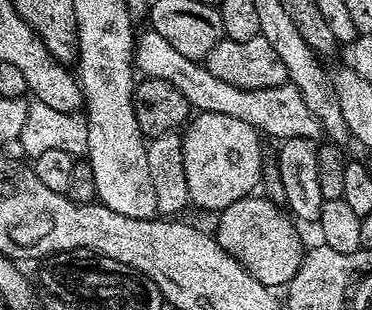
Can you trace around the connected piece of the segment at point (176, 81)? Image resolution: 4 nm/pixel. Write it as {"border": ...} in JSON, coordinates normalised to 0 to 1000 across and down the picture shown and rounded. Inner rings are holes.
{"border":[[[387,94],[363,139],[358,197],[371,235],[384,252],[444,258],[497,310],[516,348],[535,361],[594,361],[605,374],[637,374],[637,387],[659,387],[710,435],[731,432],[739,452],[763,445],[855,448],[863,423],[858,394],[836,371],[809,297],[796,277],[763,271],[734,284],[661,290],[626,271],[605,271],[605,258],[583,258],[573,232],[562,232],[543,197],[522,200],[508,181],[487,181],[454,129],[422,116],[411,94]]]}

